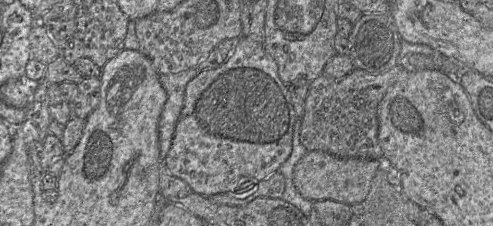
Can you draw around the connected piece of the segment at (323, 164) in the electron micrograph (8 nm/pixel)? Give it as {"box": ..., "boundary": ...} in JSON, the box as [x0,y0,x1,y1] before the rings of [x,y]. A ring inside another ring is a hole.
{"box":[293,151,383,204],"boundary":[[[310,151],[296,164],[293,183],[300,195],[312,202],[333,200],[361,204],[367,197],[376,171],[383,166],[382,159],[338,158],[323,151]]]}

